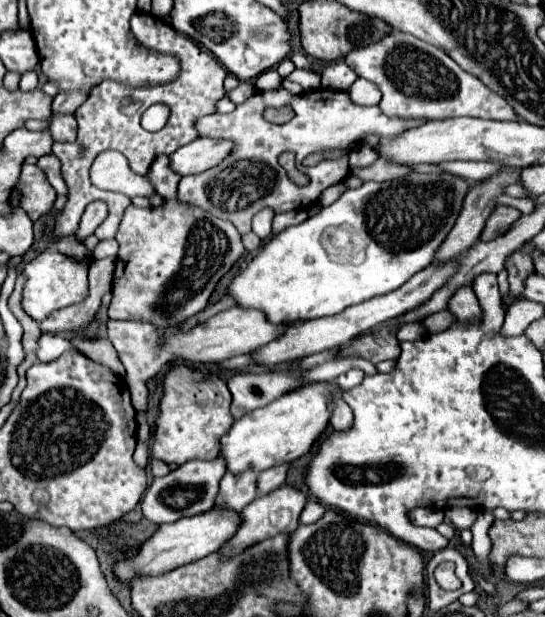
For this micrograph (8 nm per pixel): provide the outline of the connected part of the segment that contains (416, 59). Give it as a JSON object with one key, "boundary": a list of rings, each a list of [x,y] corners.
{"boundary":[[[392,31],[378,43],[350,51],[344,61],[356,71],[358,77],[372,81],[382,91],[380,109],[388,117],[478,117],[496,121],[518,119],[506,99],[490,91],[482,81],[478,81],[478,77],[466,73],[438,47],[424,43],[414,35]]]}

